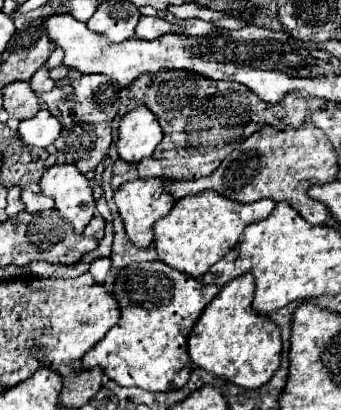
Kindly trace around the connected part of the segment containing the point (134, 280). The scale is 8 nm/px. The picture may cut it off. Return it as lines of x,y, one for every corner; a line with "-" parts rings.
163,261
133,263
131,267
119,269
119,277
113,285
113,295
119,303
121,319
89,353
85,353
83,365
87,369
101,367
109,375
109,379
113,379
121,387
139,387
147,391
169,391
169,389
177,391
185,387
193,371
191,357
187,355
187,337
195,327
197,319
201,317
203,309
217,293
219,293
217,285
205,285
185,273
175,271

